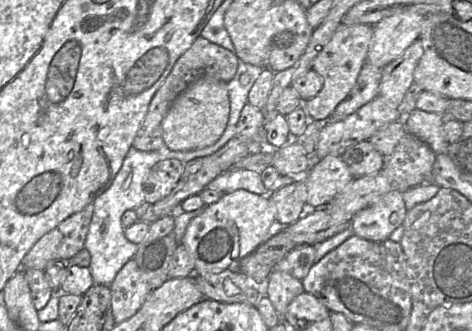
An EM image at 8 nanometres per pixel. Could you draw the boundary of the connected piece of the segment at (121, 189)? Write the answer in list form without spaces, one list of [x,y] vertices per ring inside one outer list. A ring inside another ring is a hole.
[[[239,60],[234,77],[227,83],[230,102],[228,122],[221,137],[213,145],[193,151],[172,151],[164,146],[160,150],[154,152],[139,151],[131,146],[123,161],[122,167],[118,171],[110,187],[93,201],[94,211],[84,247],[91,255],[91,262],[88,268],[95,285],[105,285],[109,287],[118,272],[130,259],[134,258],[138,250],[138,245],[130,242],[125,237],[125,228],[122,225],[121,218],[127,210],[136,210],[146,203],[143,184],[151,168],[157,162],[165,159],[178,159],[183,164],[186,164],[194,159],[209,156],[223,147],[230,139],[235,137],[240,112],[245,104],[248,103],[248,93],[263,70],[264,68],[250,65]],[[243,73],[249,75],[249,83],[246,85],[242,85],[240,82],[240,76]]]

